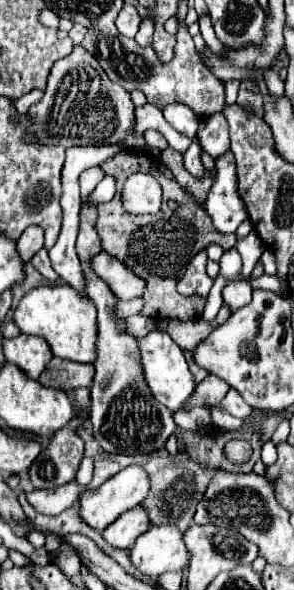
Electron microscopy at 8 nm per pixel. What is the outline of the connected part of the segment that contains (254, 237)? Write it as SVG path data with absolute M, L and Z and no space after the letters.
M252 229L246 237L238 239L236 249L238 249L240 257L242 257L242 271L240 271L240 275L244 275L244 277L248 275L250 277L254 265L260 261L262 253L266 251L266 243L260 239L256 229Z

